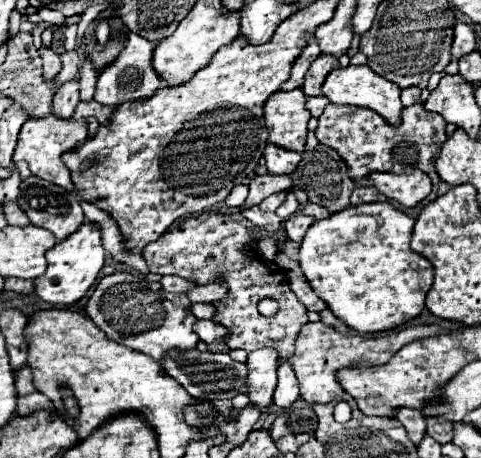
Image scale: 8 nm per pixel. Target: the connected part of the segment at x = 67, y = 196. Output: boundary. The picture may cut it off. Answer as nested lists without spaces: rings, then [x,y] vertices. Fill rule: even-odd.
[[[28,176],[26,180],[22,180],[16,202],[26,212],[26,216],[30,218],[30,222],[34,226],[50,230],[58,242],[64,240],[66,236],[70,236],[84,222],[84,212],[82,212],[80,204],[76,202],[76,198],[68,190],[64,190],[56,184],[50,184],[38,176]]]

